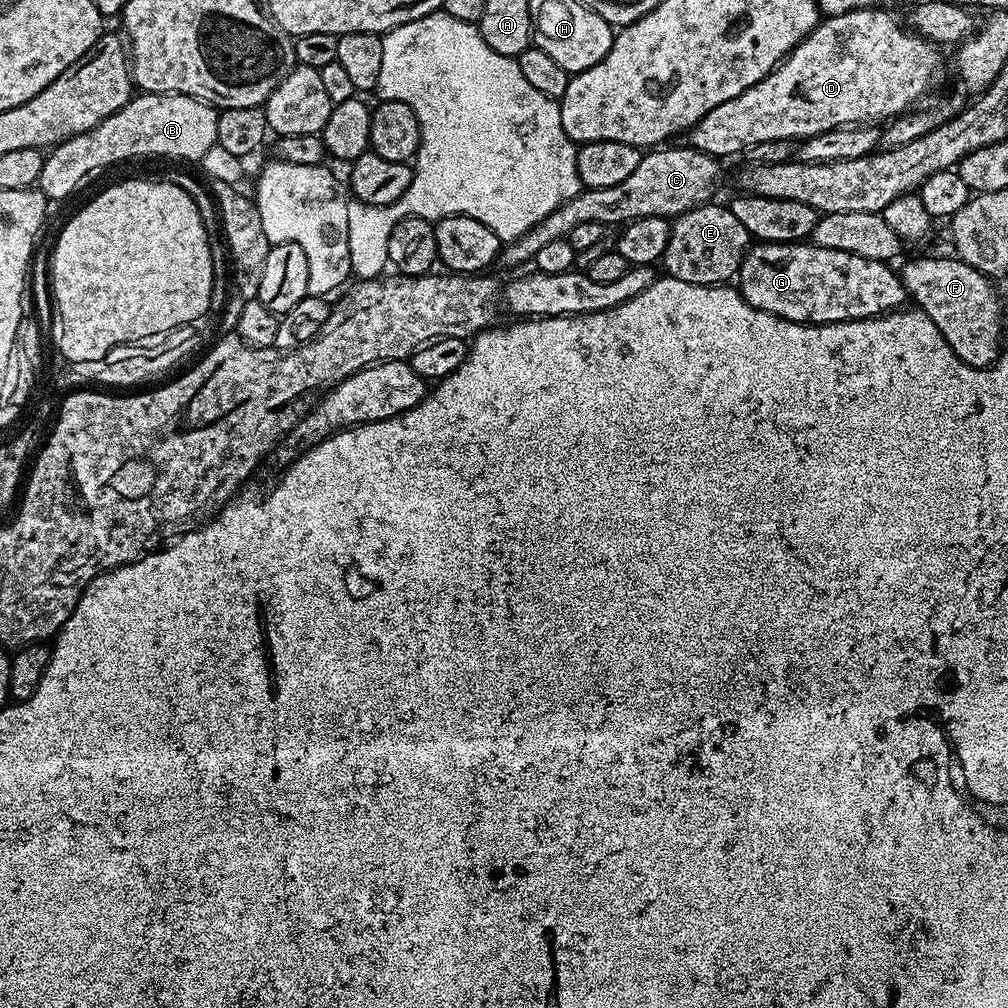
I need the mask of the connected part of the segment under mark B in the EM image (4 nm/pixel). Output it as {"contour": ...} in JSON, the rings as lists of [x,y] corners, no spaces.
{"contour":[[[145,92],[133,95],[128,104],[122,106],[122,110],[110,114],[110,118],[102,121],[97,128],[91,128],[88,132],[72,136],[68,140],[61,140],[45,155],[42,174],[38,181],[40,192],[49,202],[64,200],[67,196],[75,194],[76,187],[91,172],[96,172],[99,168],[108,168],[119,160],[132,160],[135,156],[173,156],[176,160],[203,161],[206,150],[217,144],[217,115],[217,109],[209,101],[199,100],[196,96],[183,96],[177,92]]]}

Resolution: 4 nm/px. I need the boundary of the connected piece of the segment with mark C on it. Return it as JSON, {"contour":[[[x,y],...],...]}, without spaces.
{"contour":[[[656,146],[645,151],[638,162],[638,170],[634,170],[623,182],[618,182],[618,186],[584,188],[573,200],[567,200],[560,208],[547,213],[543,217],[544,224],[536,224],[529,232],[522,233],[516,244],[503,245],[498,257],[499,263],[504,263],[508,268],[516,268],[527,260],[529,263],[542,246],[560,237],[567,237],[568,232],[578,226],[578,222],[622,226],[629,220],[651,216],[675,218],[691,208],[709,203],[713,199],[716,179],[720,176],[720,168],[716,165],[719,164],[717,157],[707,156],[691,146],[668,147]]]}

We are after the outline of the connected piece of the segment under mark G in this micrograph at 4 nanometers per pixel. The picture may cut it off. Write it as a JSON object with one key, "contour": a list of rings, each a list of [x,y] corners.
{"contour":[[[811,242],[753,243],[743,254],[738,273],[739,280],[738,291],[746,302],[750,302],[750,306],[799,324],[829,324],[844,320],[868,319],[899,309],[908,298],[900,277],[885,261],[862,258],[861,255],[852,254],[850,251],[820,247]]]}

